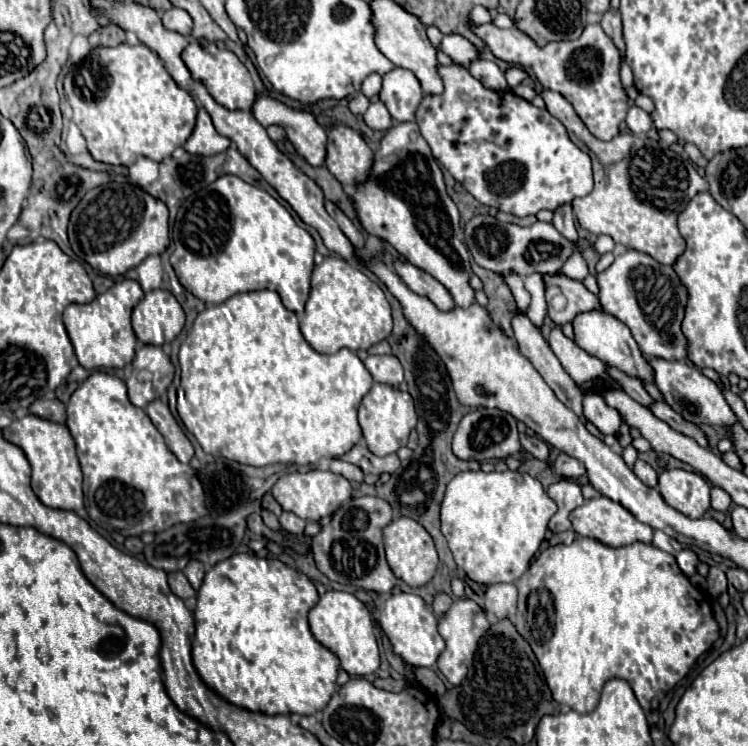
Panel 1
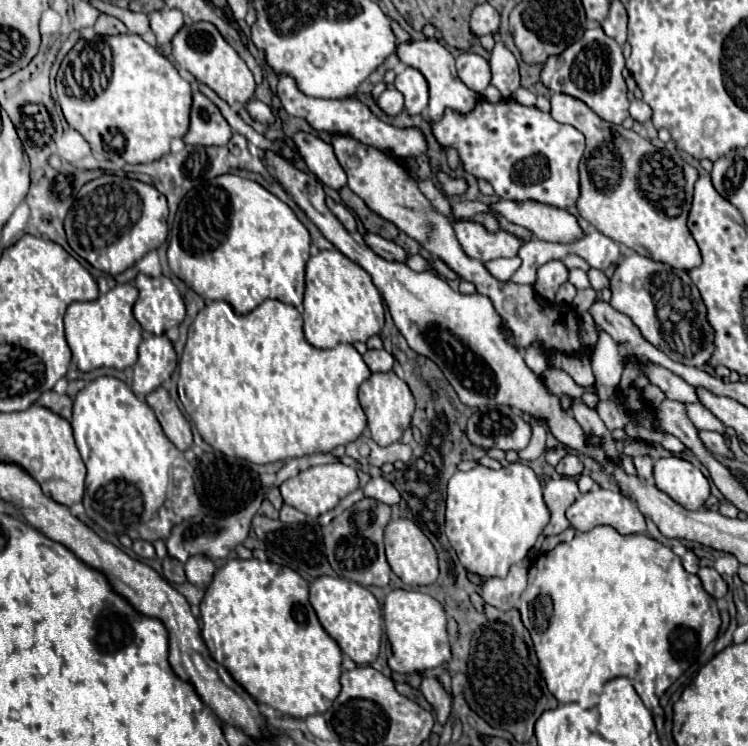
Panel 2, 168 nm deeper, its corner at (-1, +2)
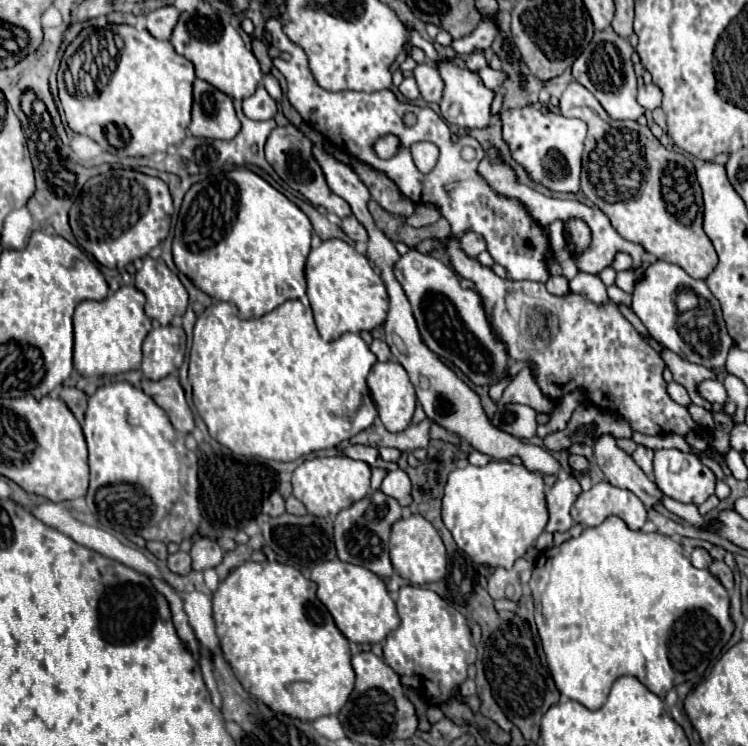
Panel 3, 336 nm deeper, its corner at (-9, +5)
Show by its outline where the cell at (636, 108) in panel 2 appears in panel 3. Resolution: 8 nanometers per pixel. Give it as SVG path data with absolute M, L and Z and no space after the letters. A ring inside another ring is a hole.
M648 84L648 86L642 86L638 90L638 104L646 110L654 110L658 108L662 102L662 94L660 94L660 88L654 86L654 84Z

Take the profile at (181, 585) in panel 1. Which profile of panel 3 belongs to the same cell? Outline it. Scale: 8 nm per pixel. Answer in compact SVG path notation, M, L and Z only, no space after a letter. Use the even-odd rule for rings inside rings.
M178 550L176 554L170 554L168 556L168 568L174 572L174 574L188 574L192 568L190 568L192 560L190 560L190 554Z

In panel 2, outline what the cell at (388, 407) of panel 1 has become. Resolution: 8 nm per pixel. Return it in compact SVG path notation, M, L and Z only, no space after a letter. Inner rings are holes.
M394 371L372 373L360 385L358 399L360 399L360 405L362 405L364 413L366 413L366 417L368 417L368 427L370 427L372 439L378 445L384 445L384 447L400 441L404 429L410 425L410 419L412 419L412 413L414 413L414 407L416 407L408 385L402 379L398 379Z

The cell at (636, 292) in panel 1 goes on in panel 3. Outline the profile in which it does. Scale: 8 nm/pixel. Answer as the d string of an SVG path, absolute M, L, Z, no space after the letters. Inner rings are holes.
M656 260L644 270L644 276L634 284L632 290L632 312L642 320L646 330L652 338L656 338L662 346L668 346L668 350L680 354L680 358L702 364L708 368L720 368L726 362L728 350L732 348L732 338L726 332L726 324L720 312L718 300L712 296L704 280L694 280L688 276L680 266L668 264L662 260ZM680 288L690 288L700 298L698 306L694 310L680 312L674 294Z

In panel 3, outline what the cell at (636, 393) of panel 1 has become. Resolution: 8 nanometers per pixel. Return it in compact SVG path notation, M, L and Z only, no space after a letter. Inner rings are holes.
M690 404L690 406L686 406L686 408L688 408L692 420L694 420L702 430L714 432L714 422L712 422L712 414L710 414L710 412L706 412L702 406L696 406L696 404Z

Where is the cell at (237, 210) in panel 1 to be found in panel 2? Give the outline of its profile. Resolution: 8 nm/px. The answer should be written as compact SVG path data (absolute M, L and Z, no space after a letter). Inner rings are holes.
M220 175L186 193L174 217L168 241L168 265L192 291L210 301L228 301L238 315L246 315L266 299L278 299L302 311L304 267L310 257L310 233L294 211L256 181L240 175Z

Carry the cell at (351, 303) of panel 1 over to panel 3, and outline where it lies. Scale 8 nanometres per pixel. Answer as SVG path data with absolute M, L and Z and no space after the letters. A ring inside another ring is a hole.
M326 240L318 248L312 248L306 260L306 280L308 300L322 340L336 340L344 332L370 332L384 324L388 316L388 292L384 290L384 282L368 258L358 254L348 242Z

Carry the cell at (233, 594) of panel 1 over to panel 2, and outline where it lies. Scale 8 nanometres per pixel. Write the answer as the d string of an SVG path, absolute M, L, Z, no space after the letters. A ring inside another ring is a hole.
M232 559L216 571L200 603L202 639L212 657L224 665L234 681L240 683L258 703L266 703L296 719L326 713L340 693L342 673L342 651L324 631L308 603L308 587L308 581L288 567L258 559Z

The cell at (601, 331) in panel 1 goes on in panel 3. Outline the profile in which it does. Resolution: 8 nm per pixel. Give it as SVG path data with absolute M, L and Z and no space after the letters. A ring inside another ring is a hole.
M704 380L704 382L698 384L696 390L710 404L724 404L728 400L728 394L726 394L724 384L718 382L718 380Z

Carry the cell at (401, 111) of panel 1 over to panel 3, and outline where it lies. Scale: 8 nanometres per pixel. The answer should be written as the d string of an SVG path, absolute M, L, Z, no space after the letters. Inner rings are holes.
M418 64L414 68L414 80L418 84L420 96L426 102L440 102L444 82L442 82L442 78L440 78L440 74L438 74L438 70L434 66L430 66L430 64Z

